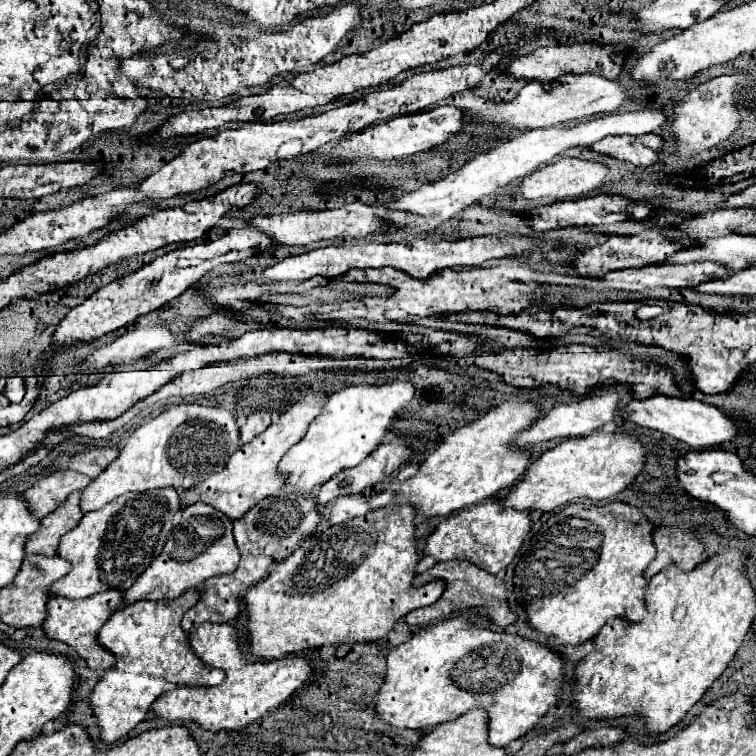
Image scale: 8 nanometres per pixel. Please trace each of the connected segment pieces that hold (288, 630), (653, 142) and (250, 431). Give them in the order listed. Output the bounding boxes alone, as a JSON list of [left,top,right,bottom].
[[245,505,443,661],[591,135,663,165],[239,411,271,443]]

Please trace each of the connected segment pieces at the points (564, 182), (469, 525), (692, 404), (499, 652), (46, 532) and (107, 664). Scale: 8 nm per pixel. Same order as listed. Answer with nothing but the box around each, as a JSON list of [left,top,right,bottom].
[[517,159,609,201],[423,499,531,575],[621,395,737,449],[373,615,563,747],[25,491,83,555],[43,591,123,671]]

